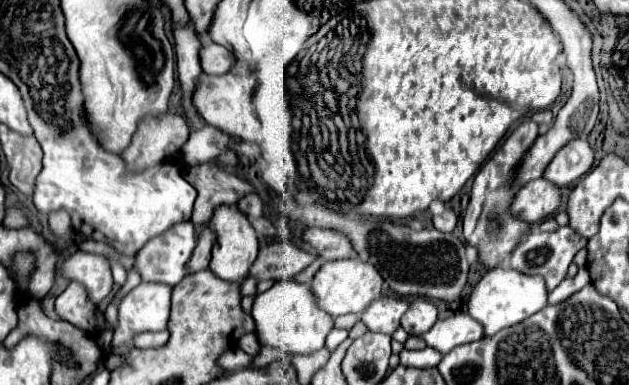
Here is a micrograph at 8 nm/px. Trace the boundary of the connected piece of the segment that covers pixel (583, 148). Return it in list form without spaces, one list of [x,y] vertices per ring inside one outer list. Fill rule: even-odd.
[[[587,140],[567,142],[549,162],[543,172],[543,178],[553,182],[555,186],[569,186],[581,176],[585,176],[593,166],[593,148]]]

